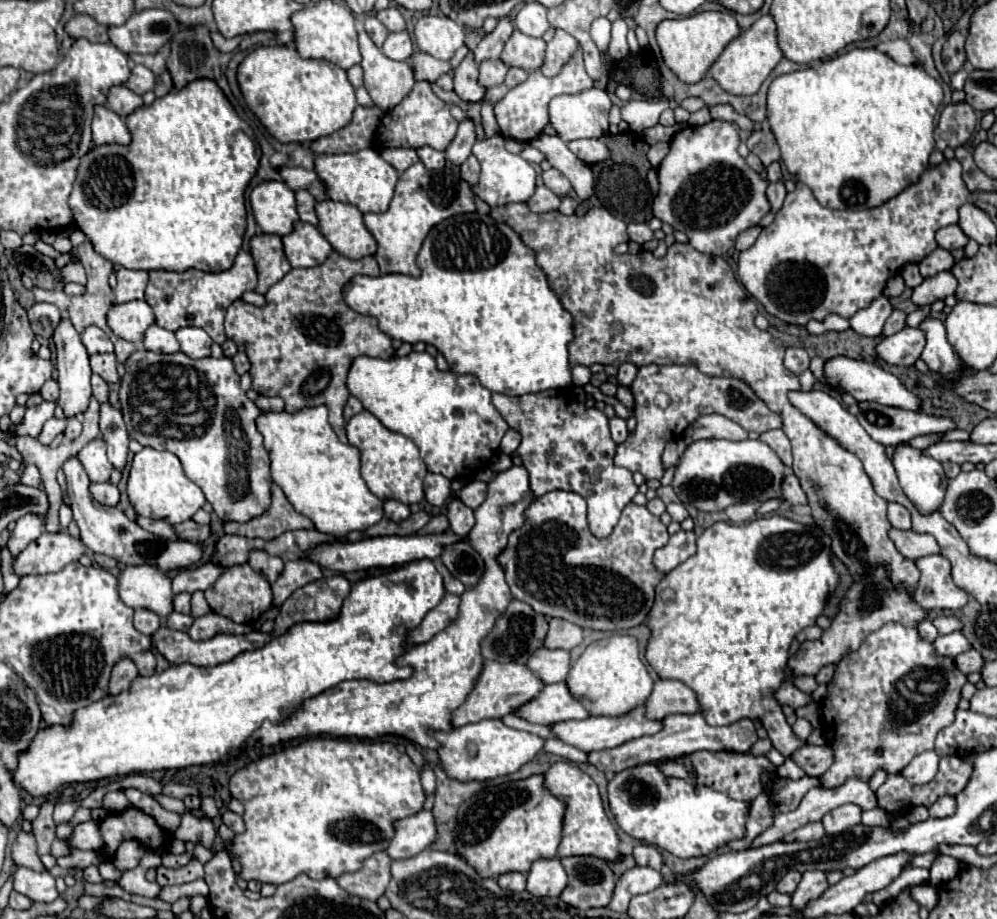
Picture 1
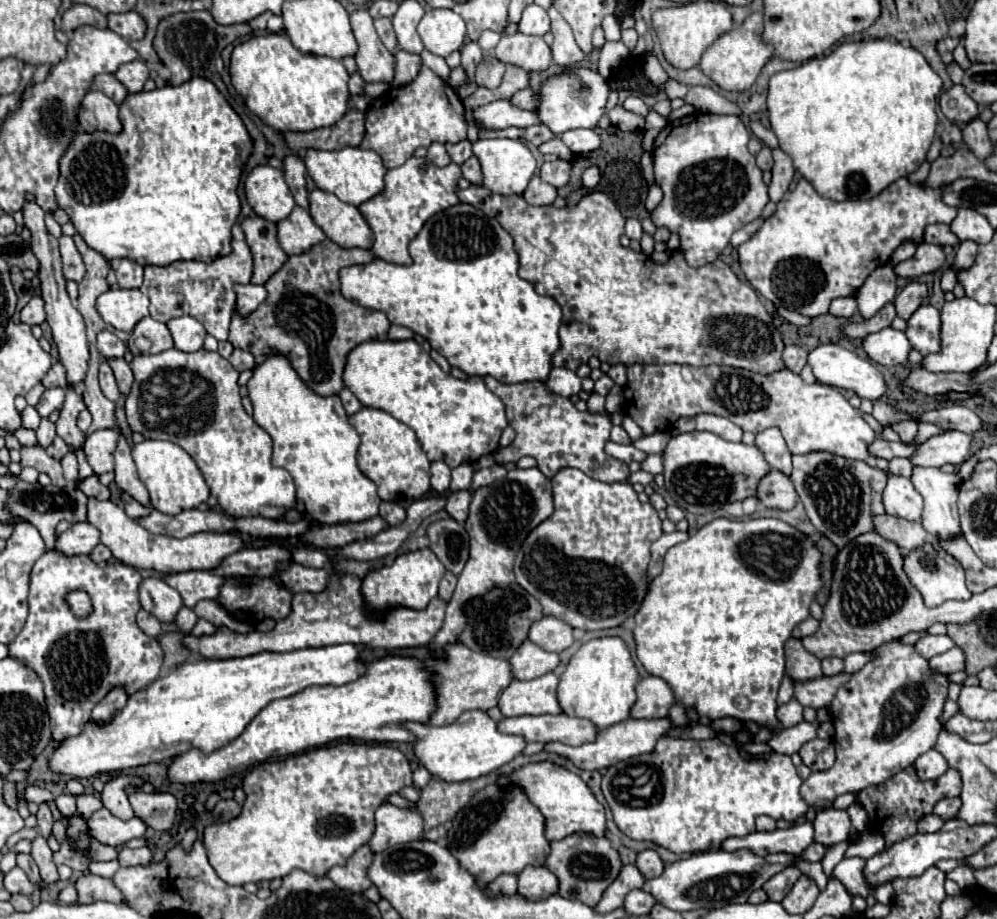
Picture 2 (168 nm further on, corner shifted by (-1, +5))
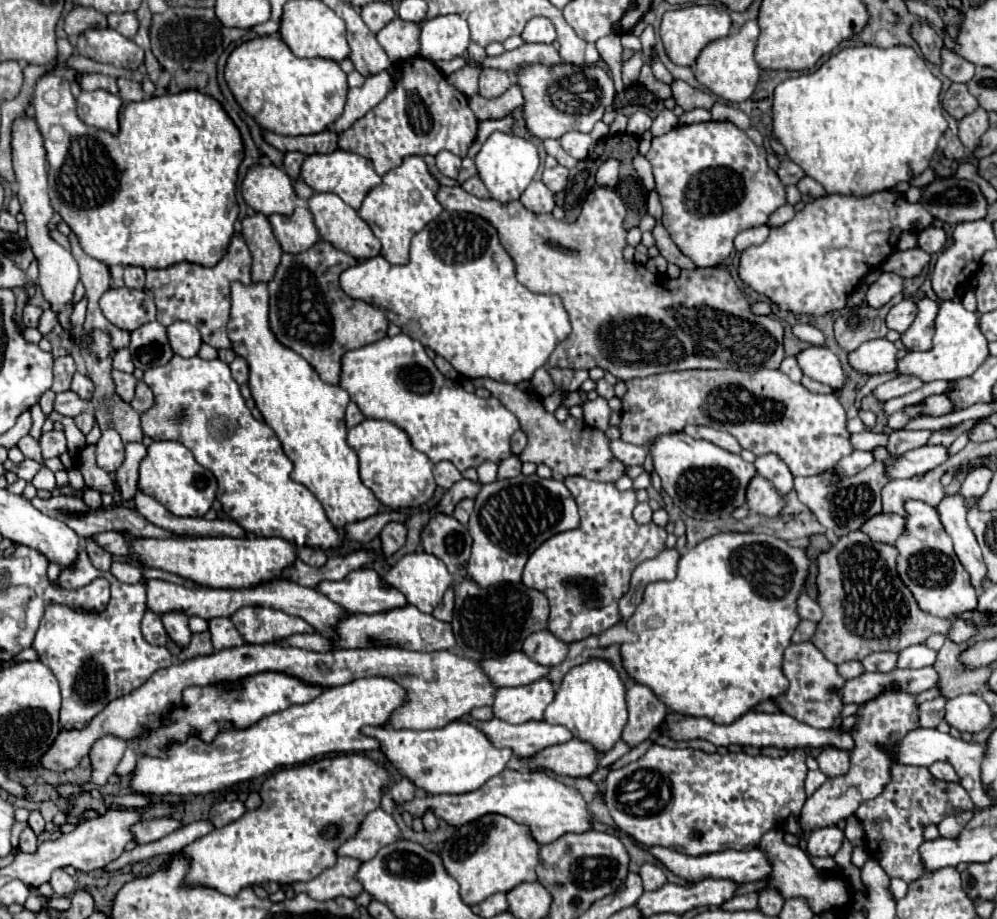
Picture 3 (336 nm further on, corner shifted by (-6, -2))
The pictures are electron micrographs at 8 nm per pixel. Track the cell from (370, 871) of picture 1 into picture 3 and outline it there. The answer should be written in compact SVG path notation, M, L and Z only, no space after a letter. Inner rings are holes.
M338 857L338 863L334 867L326 869L312 881L294 883L292 889L296 893L306 893L308 897L312 897L316 901L328 901L328 899L334 899L340 895L356 899L364 891L364 887L356 879L360 865L362 865L362 861L358 861L358 859Z

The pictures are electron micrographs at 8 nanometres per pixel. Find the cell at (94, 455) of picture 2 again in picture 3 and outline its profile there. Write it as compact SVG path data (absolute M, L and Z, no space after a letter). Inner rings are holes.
M108 429L102 433L100 441L96 443L96 463L108 471L114 473L124 461L124 443L120 435L114 429Z

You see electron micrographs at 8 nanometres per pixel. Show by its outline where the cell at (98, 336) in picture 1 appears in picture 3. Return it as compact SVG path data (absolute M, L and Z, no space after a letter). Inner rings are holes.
M116 349L116 351L112 353L112 365L114 365L114 369L126 371L126 373L132 373L132 371L134 371L134 365L132 365L130 351L128 351L128 349Z

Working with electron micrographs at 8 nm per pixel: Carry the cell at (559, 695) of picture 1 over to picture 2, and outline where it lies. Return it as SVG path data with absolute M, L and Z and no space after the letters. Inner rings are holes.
M549 672L535 680L513 680L499 696L499 710L503 716L539 716L539 714L559 714L557 702L557 682L559 678Z

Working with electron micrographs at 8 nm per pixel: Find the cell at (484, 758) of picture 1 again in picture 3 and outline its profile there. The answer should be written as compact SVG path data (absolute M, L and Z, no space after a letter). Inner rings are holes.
M456 721L448 727L434 731L408 731L408 729L386 729L386 727L364 727L364 735L380 741L382 751L392 765L412 779L420 789L432 795L440 793L468 793L482 787L490 777L506 769L506 763L514 755L512 749L498 749L484 735L482 729L470 721Z

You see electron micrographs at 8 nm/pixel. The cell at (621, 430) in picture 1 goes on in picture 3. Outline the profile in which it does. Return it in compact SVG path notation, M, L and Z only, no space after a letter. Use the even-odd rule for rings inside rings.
M614 439L610 443L610 449L624 465L642 465L644 459L646 459L646 449L644 447L636 447L632 443L624 443L622 439Z

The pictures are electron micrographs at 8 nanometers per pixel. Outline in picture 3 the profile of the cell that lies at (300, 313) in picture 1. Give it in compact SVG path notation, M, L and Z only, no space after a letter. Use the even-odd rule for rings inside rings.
M318 241L308 251L290 255L284 253L270 289L270 329L276 339L302 355L324 383L338 385L342 355L350 349L360 349L372 341L386 337L386 315L364 301L354 301L338 285L340 273L360 261L328 241Z

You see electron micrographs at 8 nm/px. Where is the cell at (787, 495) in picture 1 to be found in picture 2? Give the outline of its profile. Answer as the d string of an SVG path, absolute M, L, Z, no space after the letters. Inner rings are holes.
M769 470L763 480L757 484L757 500L765 504L767 508L779 508L779 510L791 510L795 502L799 500L791 478L783 472Z

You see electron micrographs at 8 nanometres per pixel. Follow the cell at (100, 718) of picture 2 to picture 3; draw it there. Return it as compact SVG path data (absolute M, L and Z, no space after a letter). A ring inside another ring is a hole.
M104 735L92 745L92 749L90 749L92 783L106 785L108 777L114 773L116 765L120 763L126 747L128 747L128 741L116 737L116 735Z

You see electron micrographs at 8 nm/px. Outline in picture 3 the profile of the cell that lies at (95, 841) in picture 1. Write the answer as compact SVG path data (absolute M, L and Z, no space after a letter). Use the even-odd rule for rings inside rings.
M150 819L144 823L136 823L136 827L132 827L132 841L138 845L146 845L162 839L164 835L176 831L178 827L180 823L174 819Z

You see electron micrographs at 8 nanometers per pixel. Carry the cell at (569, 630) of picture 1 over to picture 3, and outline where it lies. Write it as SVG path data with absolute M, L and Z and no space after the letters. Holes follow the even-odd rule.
M548 629L544 631L536 631L532 635L528 635L528 639L524 641L524 647L522 651L536 663L542 663L542 665L560 665L566 655L568 655L568 649L570 645L560 641L556 635L552 635Z

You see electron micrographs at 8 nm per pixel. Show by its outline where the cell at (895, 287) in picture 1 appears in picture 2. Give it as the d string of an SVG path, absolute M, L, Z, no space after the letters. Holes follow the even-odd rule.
M921 242L917 252L915 252L915 256L905 260L905 262L899 262L895 266L895 272L899 276L903 276L903 278L917 278L921 274L939 270L943 260L945 260L945 256L943 256L943 248L941 246Z

